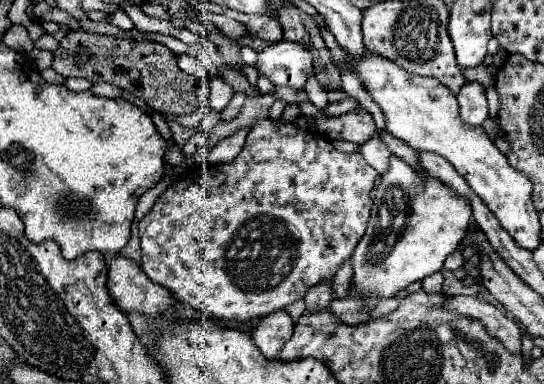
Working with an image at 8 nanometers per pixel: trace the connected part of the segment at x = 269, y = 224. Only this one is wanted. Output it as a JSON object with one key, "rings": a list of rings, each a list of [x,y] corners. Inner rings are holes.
{"rings":[[[260,119],[246,137],[246,143],[240,155],[230,163],[210,165],[208,169],[200,171],[198,175],[176,179],[154,203],[154,207],[146,213],[146,217],[138,223],[140,229],[140,249],[142,249],[142,269],[144,273],[168,287],[178,301],[190,303],[196,309],[208,311],[214,319],[224,323],[248,323],[254,319],[262,319],[274,311],[288,307],[290,303],[300,301],[308,289],[322,281],[332,281],[336,271],[350,259],[356,243],[366,231],[368,217],[370,217],[370,191],[374,189],[374,181],[378,179],[378,171],[372,169],[360,151],[356,153],[342,153],[338,151],[332,141],[324,139],[322,135],[314,135],[314,131],[298,131],[292,123],[282,123],[278,119]]]}

